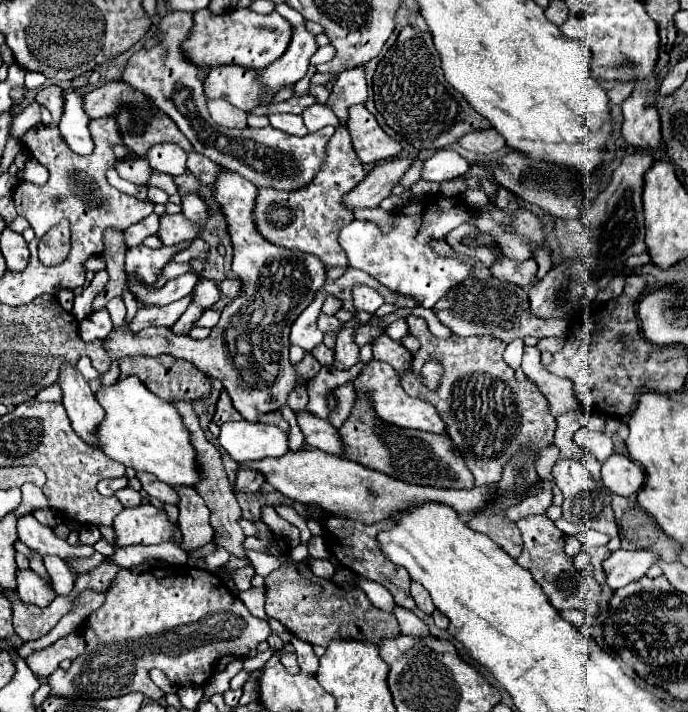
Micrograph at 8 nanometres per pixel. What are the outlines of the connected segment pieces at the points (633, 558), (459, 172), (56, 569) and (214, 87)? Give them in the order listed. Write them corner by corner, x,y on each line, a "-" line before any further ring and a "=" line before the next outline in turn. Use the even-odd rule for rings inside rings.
616,550
604,562
604,572
608,576
610,588
622,588
632,580
642,578
652,564
658,562
656,550
=
452,148
438,150
422,166
420,178
428,182
446,182
464,176
470,170
470,164
=
46,556
44,558
48,576
56,588
58,594
70,594
72,586
74,586
74,574
68,570
68,566
64,562
60,562
60,558
54,556
=
218,66
208,72
202,80
206,100
226,100
236,108
248,112
258,104
262,96
262,86
256,82
256,70
242,66

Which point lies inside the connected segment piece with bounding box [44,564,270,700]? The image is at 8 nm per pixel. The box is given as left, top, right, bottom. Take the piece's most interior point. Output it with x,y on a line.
180,619

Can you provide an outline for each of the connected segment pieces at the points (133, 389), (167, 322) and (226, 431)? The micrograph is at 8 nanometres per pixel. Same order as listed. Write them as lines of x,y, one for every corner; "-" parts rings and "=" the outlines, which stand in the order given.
136,376
116,380
110,386
100,384
96,400
106,412
106,418
94,434
98,450
102,450
108,458
124,464
126,468
134,468
136,472
150,472
170,486
194,486
198,482
194,448
190,444
188,430
184,428
180,414
170,402
154,396
=
186,296
178,302
166,304
162,308
152,308
152,306
140,308
138,314
134,316
134,320
130,322
130,330
140,332
148,326
174,326
176,320
186,312
188,304
190,304
190,296
=
240,420
240,422
224,422
220,426
220,436
218,436
218,442
220,446
236,460
236,462
246,462
246,460
262,460
262,458
268,458
268,456
280,456
280,454
286,454
288,450
288,438
286,434
276,428
276,426
268,426
268,424
250,424
246,420

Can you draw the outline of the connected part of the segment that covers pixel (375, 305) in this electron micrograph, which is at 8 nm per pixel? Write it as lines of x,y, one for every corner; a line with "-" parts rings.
366,284
354,286
354,290
352,290
352,300
354,300
354,308
356,308
356,310
366,310
366,312
370,312
370,314
374,314
374,312
384,304
382,294
376,292
374,288
366,286

